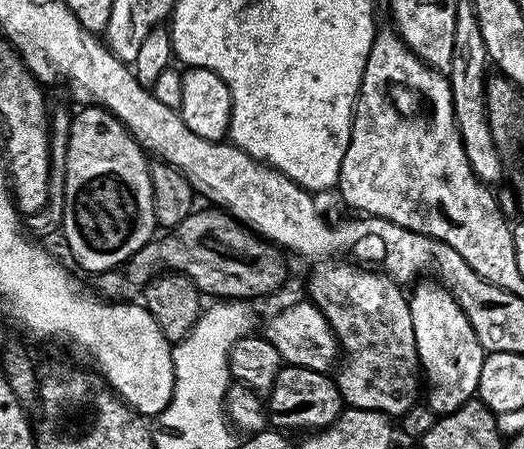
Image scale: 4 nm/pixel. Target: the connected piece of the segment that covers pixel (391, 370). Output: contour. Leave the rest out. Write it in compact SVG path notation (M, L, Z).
M318 260L309 277L307 293L308 300L323 311L343 357L345 353L345 373L335 377L342 402L354 409L370 409L400 419L412 405L418 404L417 388L423 385L409 297L388 273L343 262Z

